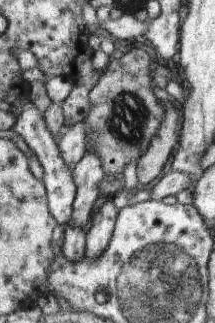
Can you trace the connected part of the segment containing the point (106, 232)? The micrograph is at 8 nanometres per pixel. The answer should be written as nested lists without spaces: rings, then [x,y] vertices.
[[[109,197],[94,215],[92,225],[87,231],[87,257],[96,260],[107,251],[116,228],[119,212],[112,198]]]

